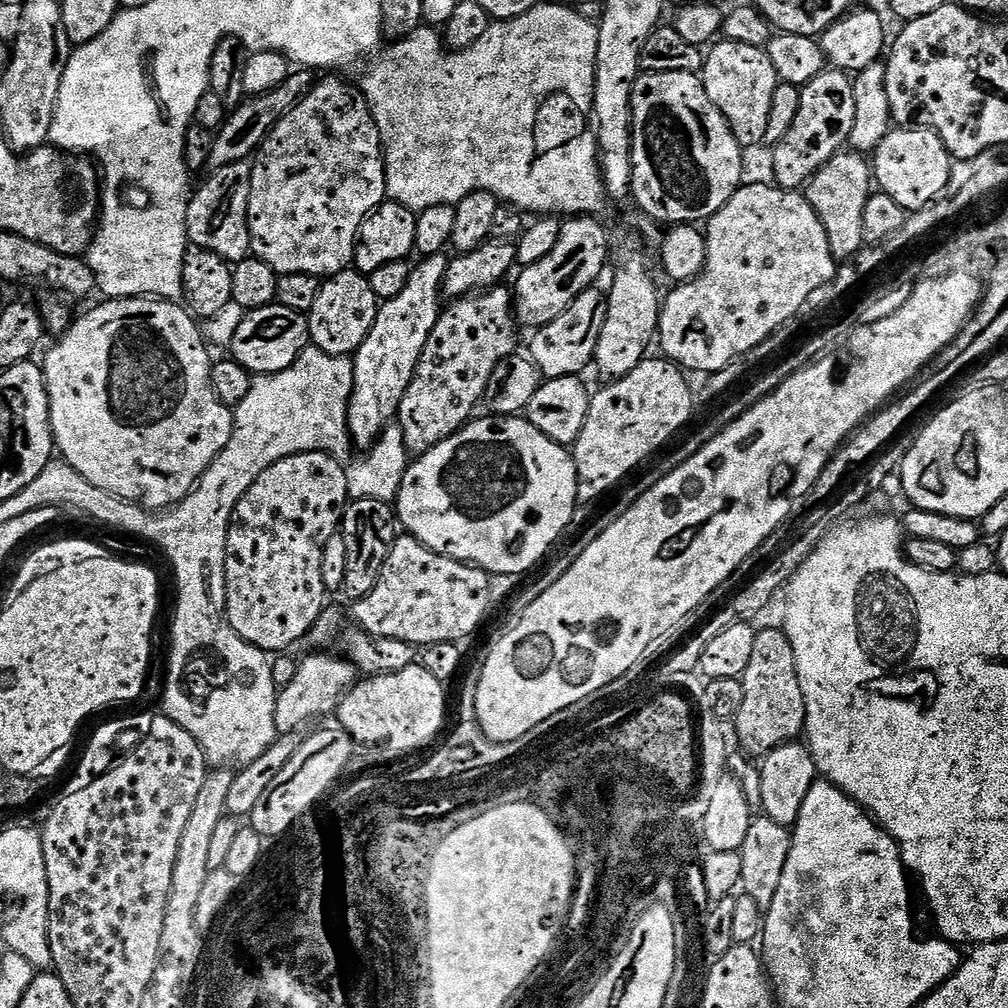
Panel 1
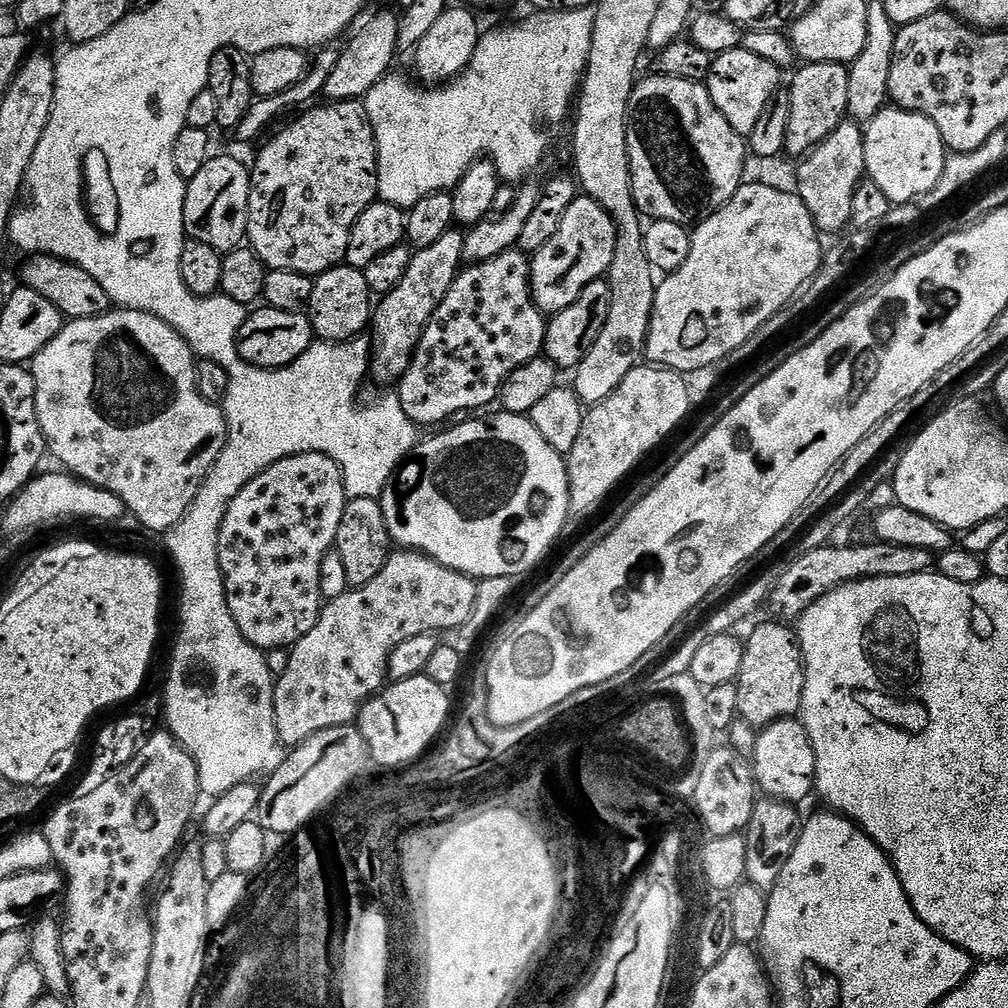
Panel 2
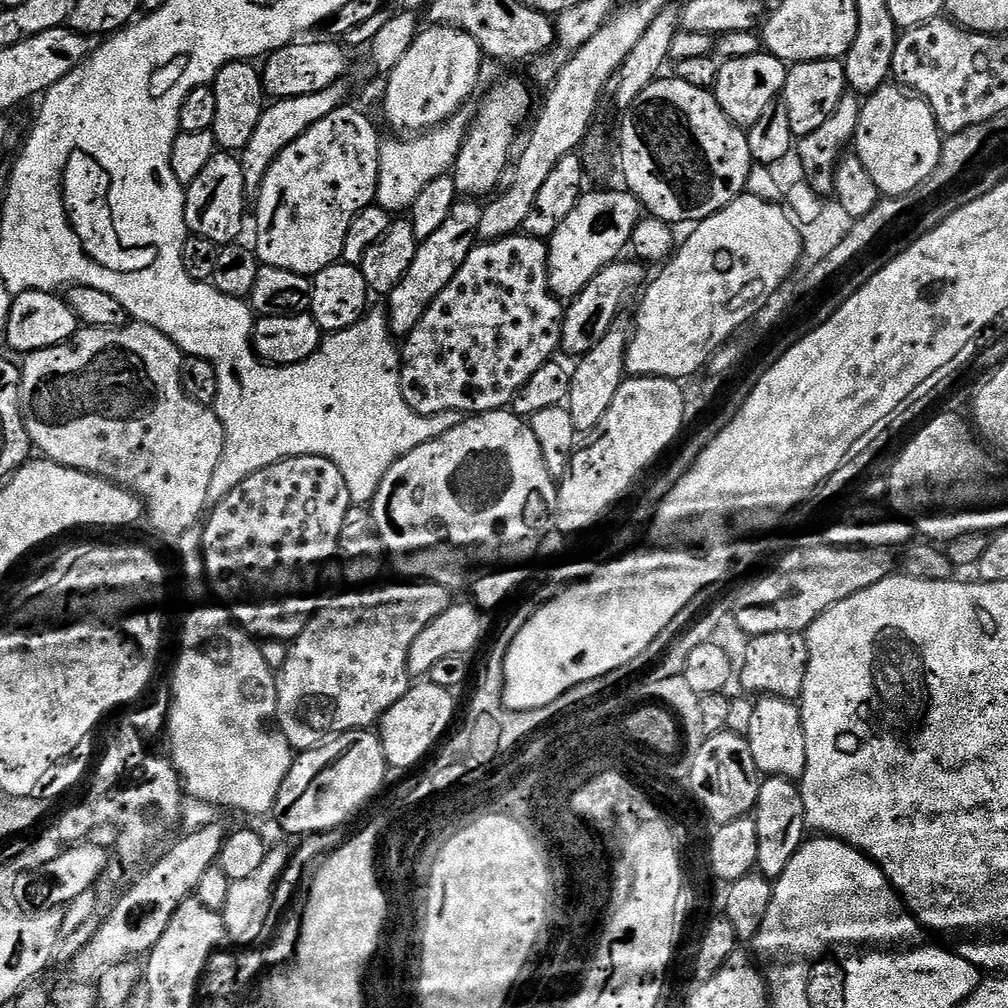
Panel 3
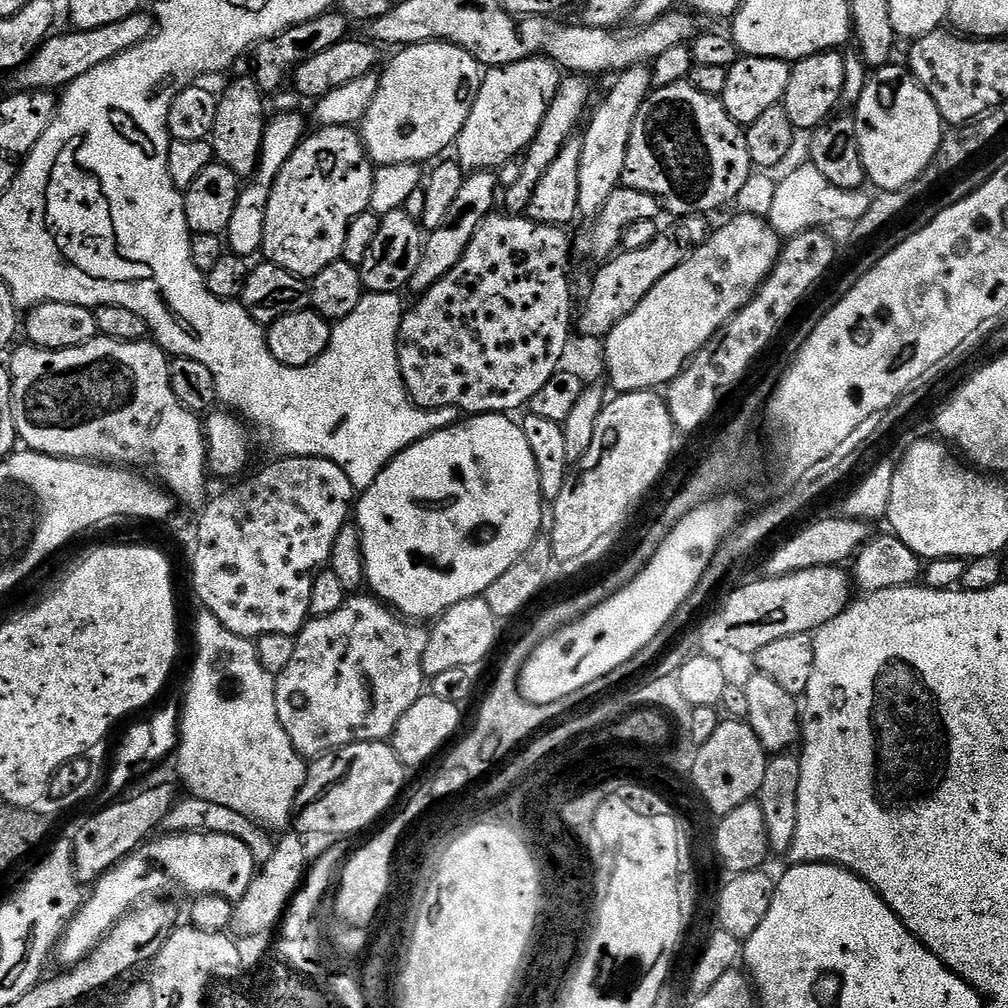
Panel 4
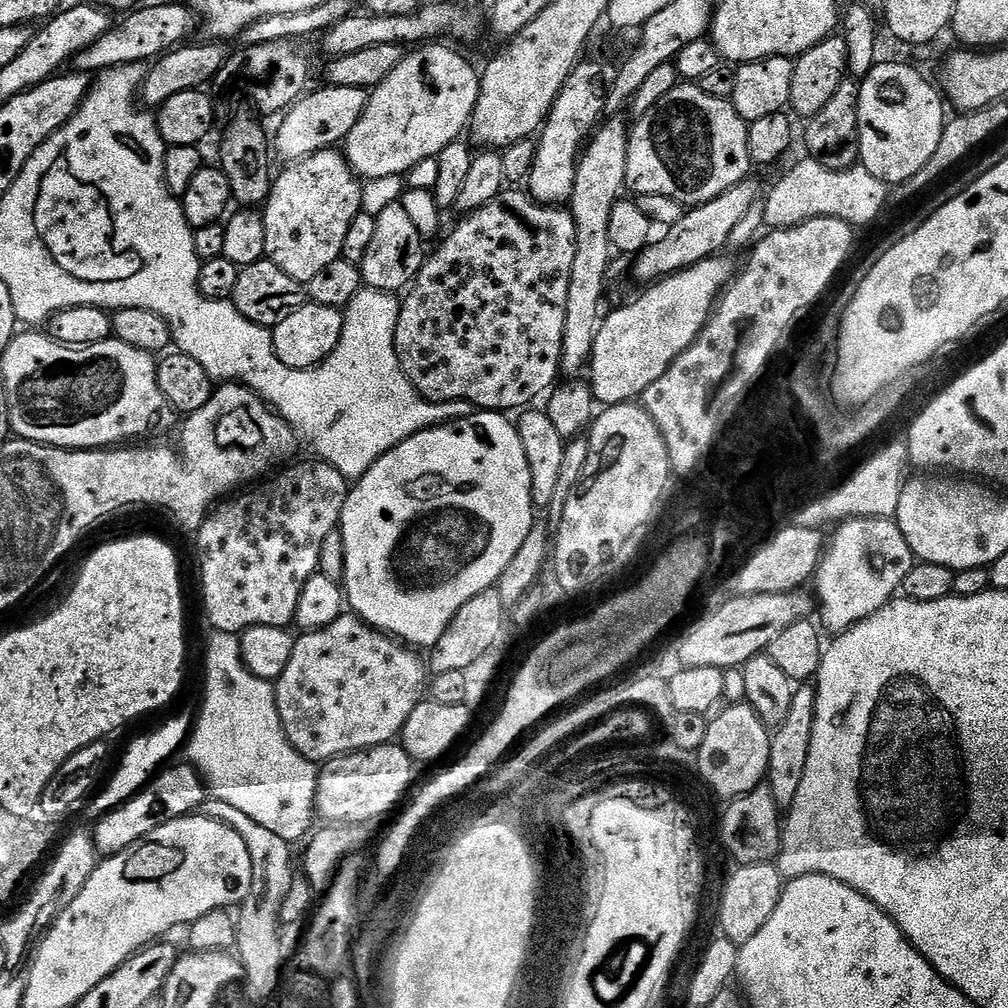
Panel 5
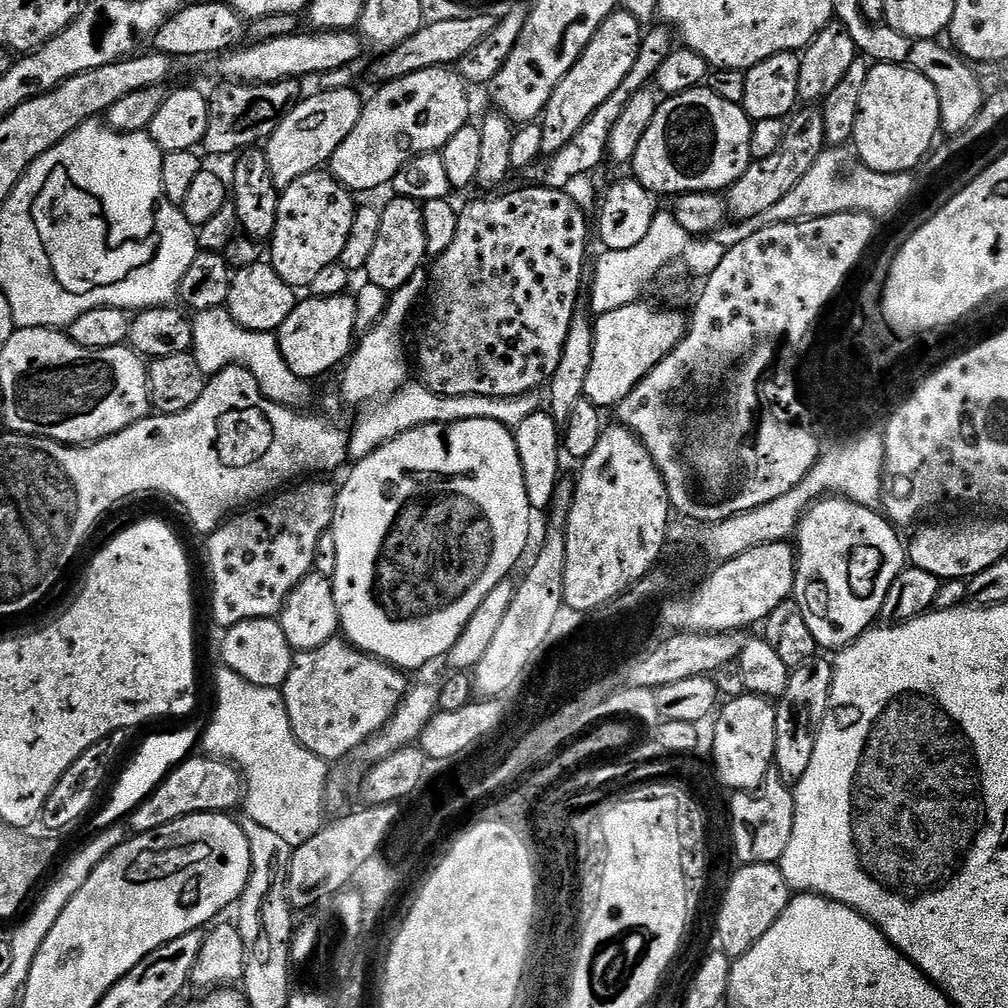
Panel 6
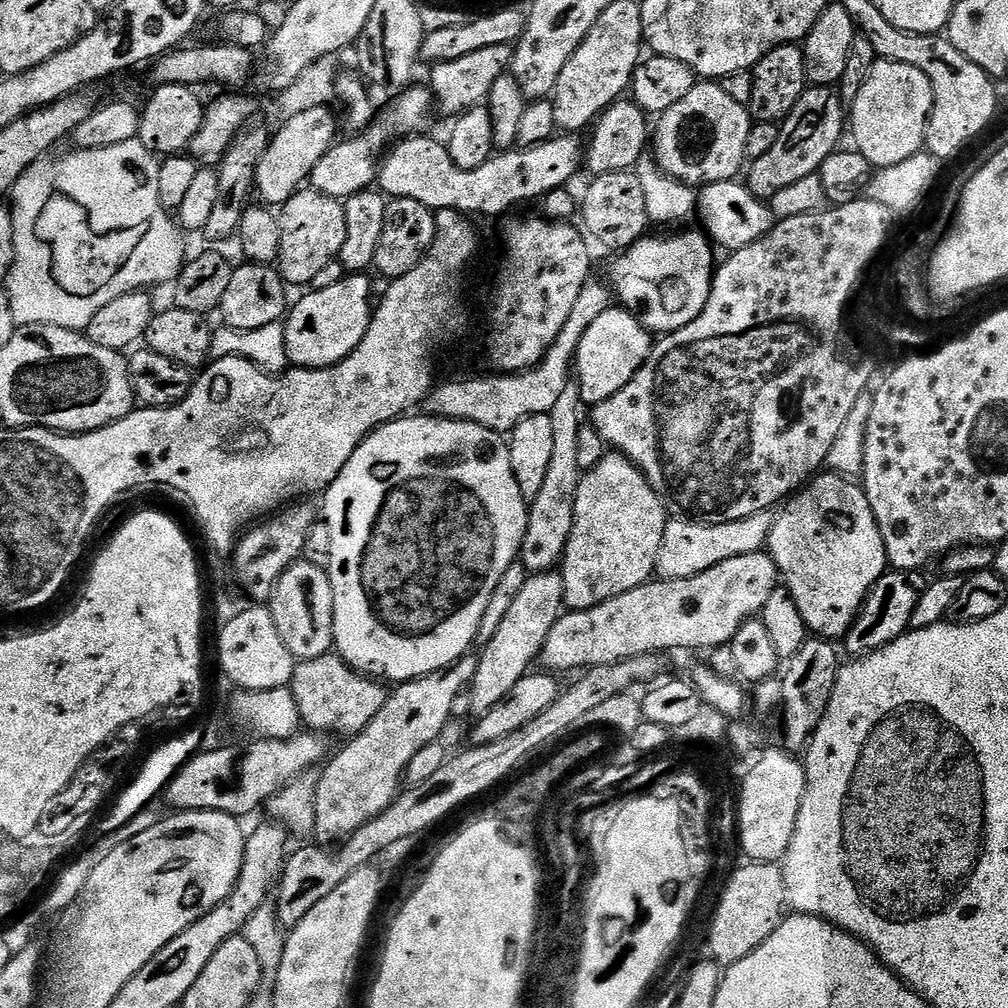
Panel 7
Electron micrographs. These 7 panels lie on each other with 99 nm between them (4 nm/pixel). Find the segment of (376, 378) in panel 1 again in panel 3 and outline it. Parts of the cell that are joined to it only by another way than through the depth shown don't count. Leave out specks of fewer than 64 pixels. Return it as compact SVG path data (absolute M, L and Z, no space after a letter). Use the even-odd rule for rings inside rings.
M472 198L457 199L454 210L450 210L450 218L446 218L446 222L442 222L442 226L436 233L430 234L430 238L417 243L410 270L406 270L402 282L398 282L398 286L394 286L394 290L386 296L388 327L392 329L393 337L407 337L414 326L418 326L422 314L426 314L434 298L438 298L438 294L450 286L450 278L454 278L462 262L466 262L470 250L478 243L478 222L482 222L481 205Z

